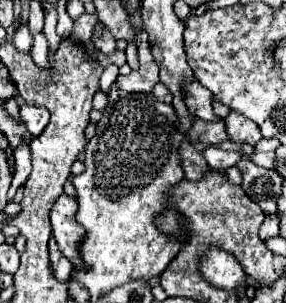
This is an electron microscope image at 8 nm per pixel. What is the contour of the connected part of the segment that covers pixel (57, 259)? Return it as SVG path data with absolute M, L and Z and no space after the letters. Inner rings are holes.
M53 237L49 241L49 255L51 255L51 265L53 265L53 271L55 271L55 277L59 281L67 281L71 277L71 273L73 273L73 265L71 265L71 261L67 261L63 257L63 253L59 251Z

